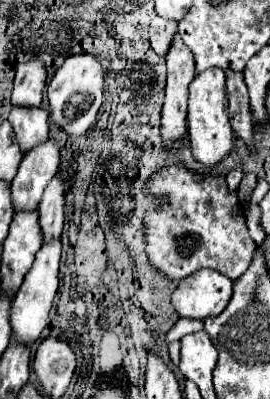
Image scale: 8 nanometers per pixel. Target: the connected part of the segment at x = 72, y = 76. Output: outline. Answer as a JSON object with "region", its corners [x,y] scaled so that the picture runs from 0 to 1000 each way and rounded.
{"region":[[[278,135],[256,140],[233,165],[204,180],[174,216],[174,241],[189,261],[189,301],[211,321],[248,331],[256,341],[300,341],[344,316],[352,291],[374,266],[381,236],[381,170],[337,135]]]}

